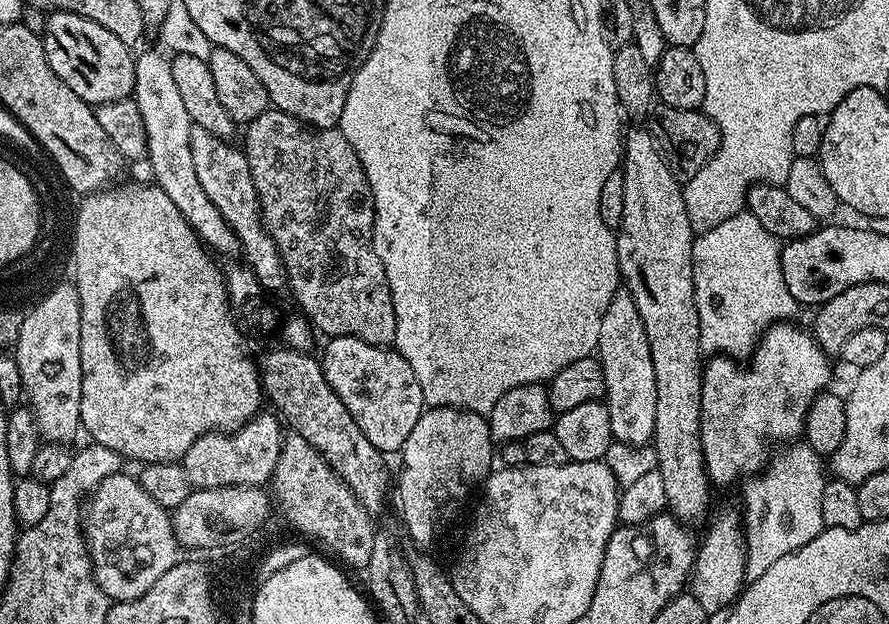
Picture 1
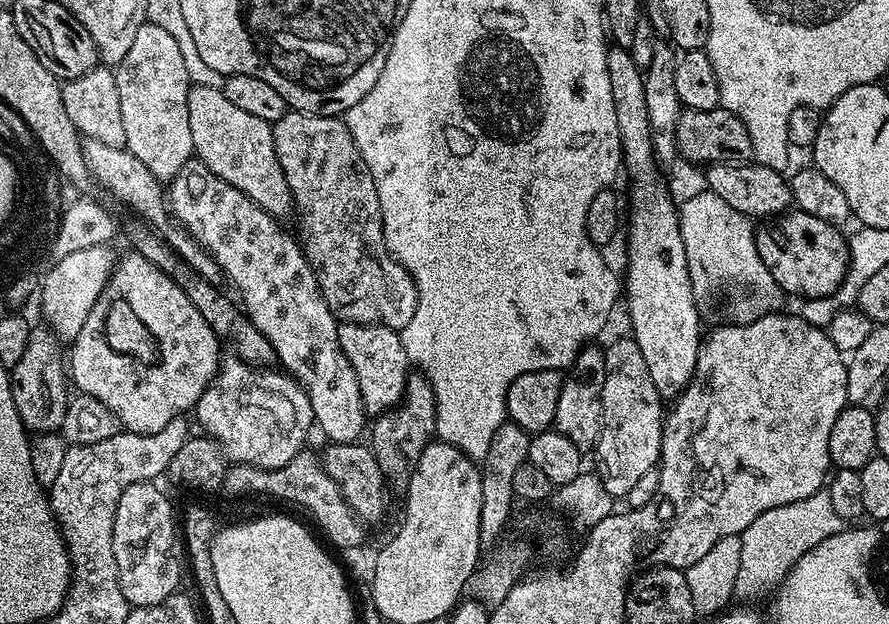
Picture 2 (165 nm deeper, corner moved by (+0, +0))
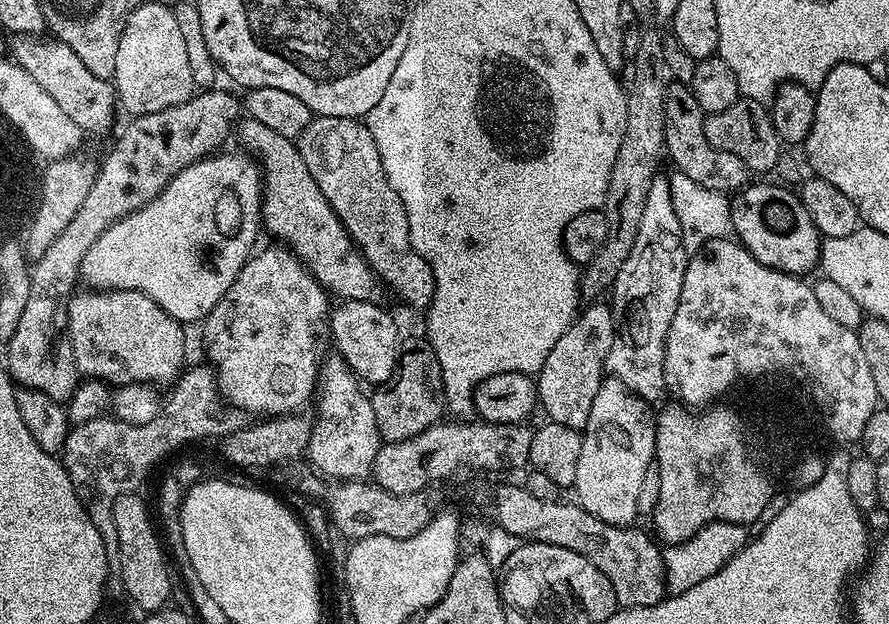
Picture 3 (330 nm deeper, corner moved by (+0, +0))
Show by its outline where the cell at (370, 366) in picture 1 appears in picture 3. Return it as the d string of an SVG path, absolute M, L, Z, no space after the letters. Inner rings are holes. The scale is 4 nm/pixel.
M340 300L337 305L330 312L335 351L365 385L384 384L386 378L394 374L396 356L402 343L401 329L396 327L391 311L387 307L379 308L381 305L371 300Z

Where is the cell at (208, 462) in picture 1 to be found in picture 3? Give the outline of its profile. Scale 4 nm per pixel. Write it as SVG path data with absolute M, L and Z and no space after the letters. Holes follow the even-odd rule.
M272 246L276 248L268 248L265 252L257 251L255 255L247 260L240 268L240 272L236 275L236 281L230 286L230 290L226 290L226 294L217 302L208 315L202 321L204 327L204 344L208 347L208 356L211 363L214 365L214 375L216 378L216 387L218 395L225 405L229 408L239 408L248 413L249 417L256 418L273 418L287 416L289 413L299 413L304 403L308 399L313 399L314 393L318 388L318 356L316 360L316 324L315 320L320 320L329 315L330 301L329 293L325 292L324 288L311 274L304 269L303 264L293 252L289 252L283 246Z

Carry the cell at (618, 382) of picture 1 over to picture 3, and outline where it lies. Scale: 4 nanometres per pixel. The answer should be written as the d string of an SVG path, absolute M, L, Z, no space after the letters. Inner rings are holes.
M605 378L600 382L600 389L598 394L594 394L594 406L590 406L590 418L586 422L586 426L582 429L584 441L582 442L582 458L578 462L578 478L574 485L574 492L577 492L578 503L581 508L586 509L592 516L596 516L599 520L606 524L619 524L621 526L628 526L633 523L632 519L637 519L638 513L636 507L638 506L638 490L642 490L642 478L646 478L646 470L653 467L654 457L656 454L656 425L653 417L648 417L649 405L641 400L635 392L632 392L621 380L614 380Z

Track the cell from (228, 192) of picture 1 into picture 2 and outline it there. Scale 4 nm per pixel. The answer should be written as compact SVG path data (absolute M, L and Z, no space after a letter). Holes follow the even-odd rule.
M195 158L182 166L182 170L166 188L166 199L170 212L179 223L200 244L204 245L216 259L221 273L240 291L244 299L243 311L252 325L274 346L279 365L297 384L303 388L310 398L312 418L317 429L324 431L325 441L333 444L355 444L366 432L366 413L362 402L362 390L358 390L358 377L354 375L354 366L346 358L340 345L338 330L340 324L336 316L326 306L326 298L322 298L322 290L318 286L318 278L304 257L303 247L295 235L284 232L277 217L272 216L258 202L246 198L242 190L230 186L218 174L210 171L203 162Z

